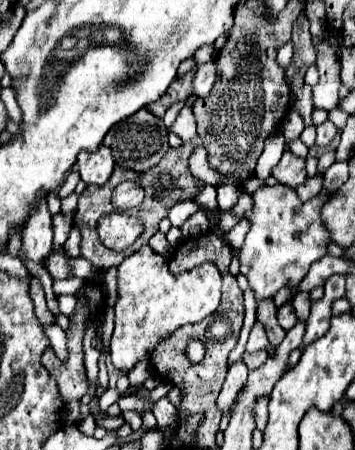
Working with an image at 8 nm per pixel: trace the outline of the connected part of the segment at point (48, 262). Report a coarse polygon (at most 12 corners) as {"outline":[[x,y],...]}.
{"outline":[[50,254],[44,266],[52,279],[68,279],[68,257]]}

